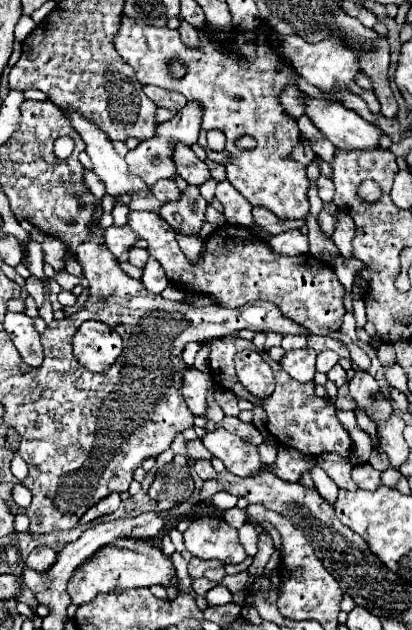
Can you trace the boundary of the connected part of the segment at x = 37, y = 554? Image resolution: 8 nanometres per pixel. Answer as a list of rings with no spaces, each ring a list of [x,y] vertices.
[[[40,546],[40,548],[34,548],[28,558],[26,558],[26,568],[32,568],[40,574],[48,572],[52,568],[52,564],[56,562],[56,552],[48,546]]]

